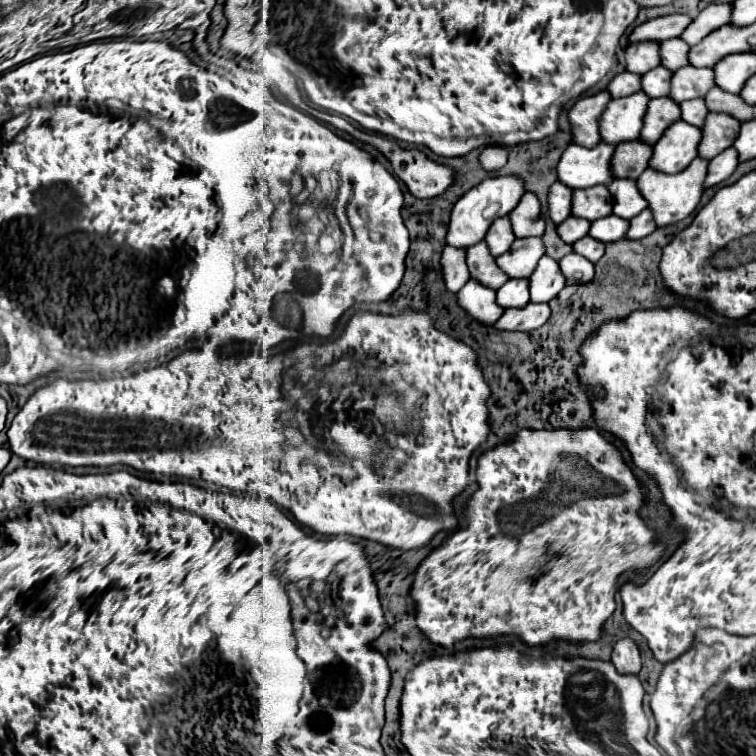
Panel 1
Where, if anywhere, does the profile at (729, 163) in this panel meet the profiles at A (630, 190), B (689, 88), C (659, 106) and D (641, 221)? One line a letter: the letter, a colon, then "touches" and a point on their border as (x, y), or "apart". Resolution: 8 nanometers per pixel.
A: apart
B: apart
C: apart
D: apart

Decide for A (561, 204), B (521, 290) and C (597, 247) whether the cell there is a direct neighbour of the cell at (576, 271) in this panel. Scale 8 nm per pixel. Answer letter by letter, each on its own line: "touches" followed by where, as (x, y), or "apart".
A: apart
B: apart
C: touches (583, 256)

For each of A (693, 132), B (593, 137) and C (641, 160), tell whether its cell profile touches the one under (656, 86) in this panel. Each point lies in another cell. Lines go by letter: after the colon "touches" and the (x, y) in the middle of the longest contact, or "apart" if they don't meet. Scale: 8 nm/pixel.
A: apart
B: apart
C: apart

